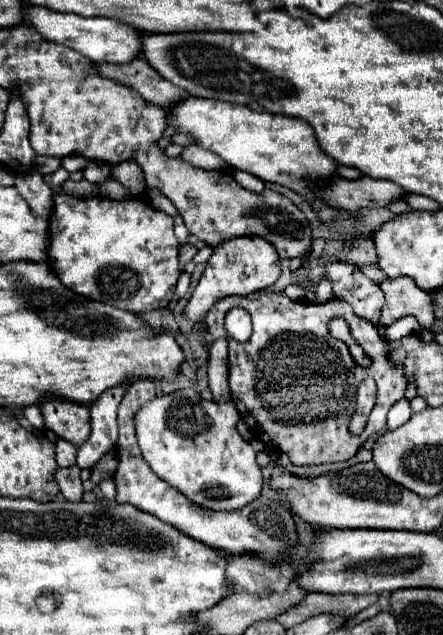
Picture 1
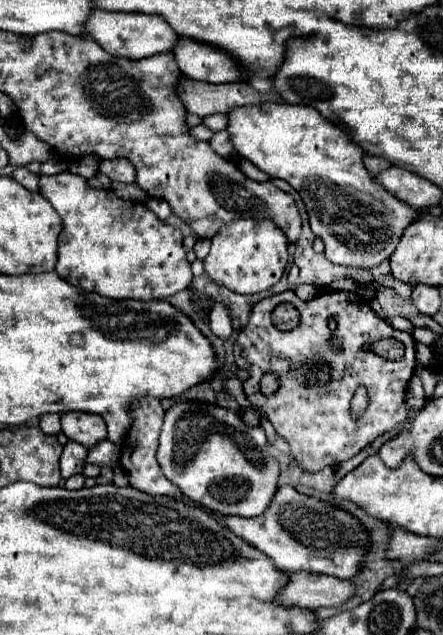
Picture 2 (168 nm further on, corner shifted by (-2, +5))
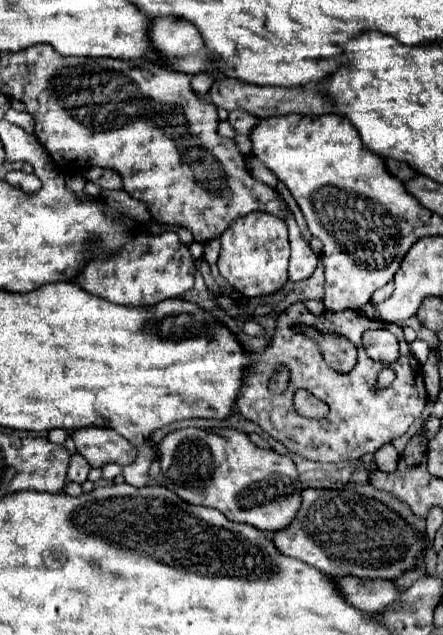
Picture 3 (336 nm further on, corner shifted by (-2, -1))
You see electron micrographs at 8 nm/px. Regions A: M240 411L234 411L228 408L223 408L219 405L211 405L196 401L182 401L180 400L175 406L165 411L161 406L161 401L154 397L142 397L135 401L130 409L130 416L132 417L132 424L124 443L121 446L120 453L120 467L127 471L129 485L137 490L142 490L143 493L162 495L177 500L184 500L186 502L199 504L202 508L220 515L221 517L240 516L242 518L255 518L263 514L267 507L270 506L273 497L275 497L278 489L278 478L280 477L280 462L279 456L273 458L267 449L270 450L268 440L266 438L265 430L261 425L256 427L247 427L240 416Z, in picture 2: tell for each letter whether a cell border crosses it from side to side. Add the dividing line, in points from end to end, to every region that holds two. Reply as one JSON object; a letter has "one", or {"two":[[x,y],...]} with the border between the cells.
{"A":{"two":[[166,411],[159,430],[155,457],[162,474],[190,501]]}}

